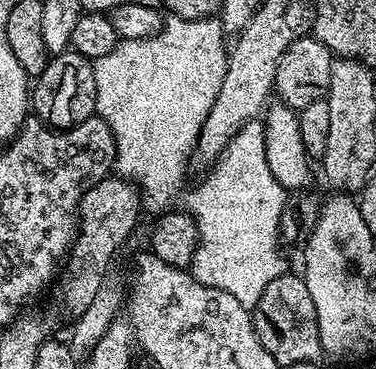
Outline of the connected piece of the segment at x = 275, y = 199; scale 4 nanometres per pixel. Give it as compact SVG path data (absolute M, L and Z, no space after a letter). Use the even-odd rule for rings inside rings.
M255 119L240 127L240 131L230 140L221 157L203 177L206 178L186 197L185 208L198 228L196 255L188 272L200 283L216 287L220 291L228 291L232 299L238 299L244 306L253 307L257 305L264 287L268 287L272 279L276 279L288 269L281 251L278 250L280 215L286 206L288 191L276 179L276 175L272 175L272 167L268 167L265 124Z

